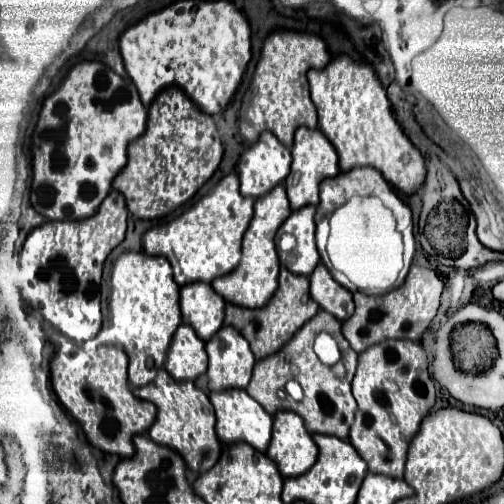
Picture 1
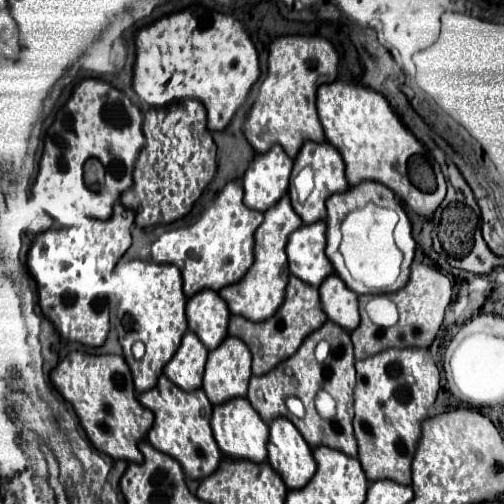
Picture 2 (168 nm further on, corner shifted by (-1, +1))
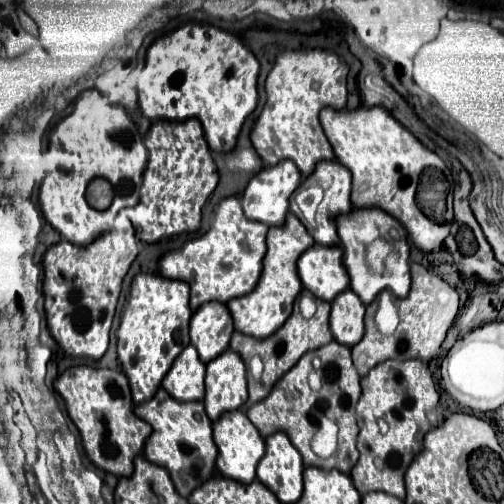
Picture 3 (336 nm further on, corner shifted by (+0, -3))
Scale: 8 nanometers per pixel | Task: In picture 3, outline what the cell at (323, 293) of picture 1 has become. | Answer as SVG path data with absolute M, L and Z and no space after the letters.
M351 289L339 293L331 301L329 323L333 337L347 347L359 343L359 339L363 337L363 315L365 315L365 305Z

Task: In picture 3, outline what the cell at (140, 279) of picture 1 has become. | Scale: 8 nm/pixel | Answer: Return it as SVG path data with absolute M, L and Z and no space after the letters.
M137 273L133 277L117 331L117 355L131 383L135 403L143 403L155 395L173 359L183 351L185 345L189 345L189 319L191 309L187 283L155 273Z

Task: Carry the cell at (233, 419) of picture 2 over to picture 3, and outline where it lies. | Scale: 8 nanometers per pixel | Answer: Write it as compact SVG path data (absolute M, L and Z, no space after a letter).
M227 411L217 421L213 421L213 439L217 443L217 469L221 475L237 479L241 483L251 483L257 473L257 465L265 455L265 441L259 435L257 427L247 419L243 411Z

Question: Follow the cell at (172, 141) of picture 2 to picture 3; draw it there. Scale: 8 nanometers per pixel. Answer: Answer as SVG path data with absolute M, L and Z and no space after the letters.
M157 119L151 123L149 133L145 135L145 147L149 151L149 163L143 173L141 199L129 213L137 237L145 243L155 243L167 235L199 229L201 207L217 185L217 171L209 153L209 145L203 139L201 123L197 119Z

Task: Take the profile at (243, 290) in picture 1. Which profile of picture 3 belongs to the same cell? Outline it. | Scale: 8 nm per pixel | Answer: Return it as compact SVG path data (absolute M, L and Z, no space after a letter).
M291 211L287 213L287 219L285 219L283 225L269 227L263 271L261 271L261 277L259 277L255 289L251 293L237 297L237 299L231 299L227 303L227 309L231 311L231 317L235 321L237 331L241 331L245 335L251 333L257 339L263 339L287 321L287 317L291 315L293 301L301 291L301 281L299 281L295 263L297 263L299 255L307 247L311 247L313 243L315 241L311 241L311 235L307 235L307 229L303 227L303 223Z

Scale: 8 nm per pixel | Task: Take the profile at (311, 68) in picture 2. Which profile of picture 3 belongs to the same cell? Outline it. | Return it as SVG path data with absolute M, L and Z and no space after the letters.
M325 49L281 51L265 81L267 103L253 125L251 143L265 165L275 165L281 159L291 159L303 177L307 177L315 163L333 159L333 149L321 129L319 111L323 107L343 109L347 103L347 71L349 67L339 57Z

